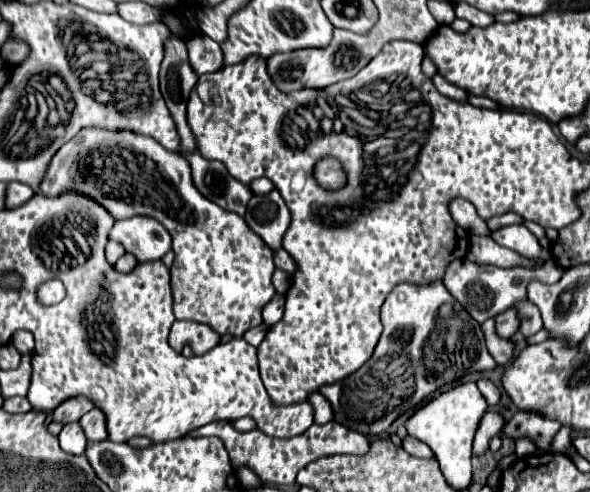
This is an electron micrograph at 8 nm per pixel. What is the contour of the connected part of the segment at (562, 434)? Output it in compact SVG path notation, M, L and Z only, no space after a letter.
M562 426L558 430L558 434L554 436L554 440L550 442L550 452L558 452L558 454L564 454L568 448L570 448L570 434L572 434L572 428L570 426Z

